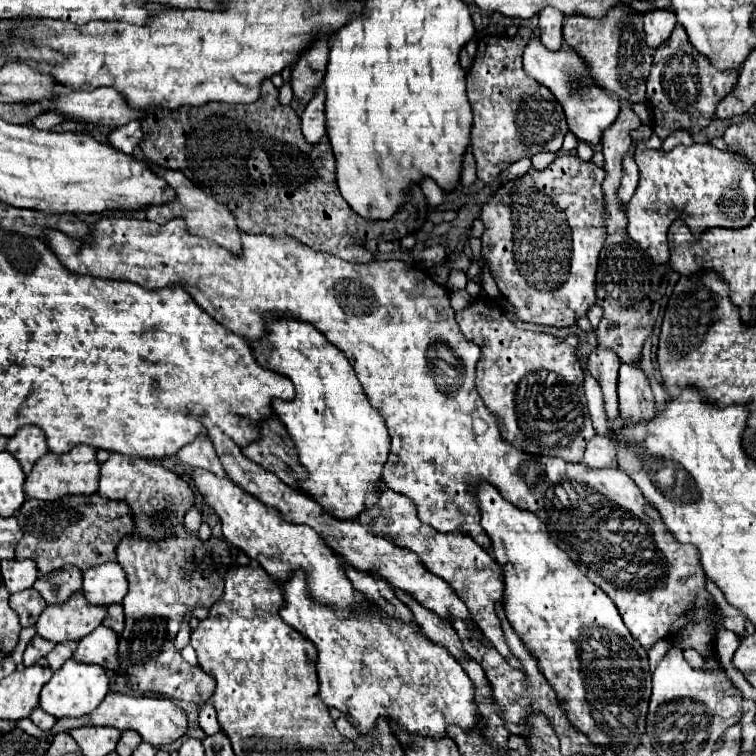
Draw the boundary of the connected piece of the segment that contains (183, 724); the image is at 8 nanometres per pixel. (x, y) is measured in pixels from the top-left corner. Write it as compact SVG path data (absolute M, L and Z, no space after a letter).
M111 692L105 696L99 708L93 712L79 716L79 718L63 718L57 720L51 732L69 732L79 726L111 726L121 732L135 730L143 736L143 742L149 742L153 746L165 746L175 742L187 732L187 716L185 712L169 698L151 698L151 696L127 696L119 692Z

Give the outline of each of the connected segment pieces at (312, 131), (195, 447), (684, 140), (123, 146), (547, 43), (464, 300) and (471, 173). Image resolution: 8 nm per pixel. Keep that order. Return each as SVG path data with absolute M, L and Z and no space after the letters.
M319 90L303 112L303 136L309 144L319 144L325 136L325 94Z
M199 436L195 442L183 446L183 450L179 450L177 458L189 468L203 468L203 470L209 470L209 472L217 474L219 478L227 476L209 438Z
M678 130L671 133L670 136L663 141L662 148L668 152L679 144L688 146L692 143L693 139L688 132L685 132L685 130Z
M135 120L135 122L129 122L129 124L125 124L125 126L119 126L119 128L111 130L111 134L107 136L107 140L109 140L109 144L115 146L117 150L127 152L127 154L133 154L133 150L135 150L137 144L141 142L141 136L143 136L141 126L139 126L139 122Z
M543 8L539 14L539 38L547 50L563 46L563 14L555 8Z
M449 290L449 300L451 300L451 308L459 312L463 310L463 306L471 302L471 296L467 294L467 290Z
M471 150L465 154L465 162L463 162L463 174L461 174L461 184L463 186L471 186L475 182L475 158L471 154Z

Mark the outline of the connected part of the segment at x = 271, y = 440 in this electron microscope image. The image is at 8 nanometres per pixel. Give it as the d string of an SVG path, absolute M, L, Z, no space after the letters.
M265 420L263 430L265 440L249 444L243 448L243 454L265 470L275 472L287 486L303 492L299 482L305 476L305 468L299 462L297 448L293 446L287 428L279 420Z

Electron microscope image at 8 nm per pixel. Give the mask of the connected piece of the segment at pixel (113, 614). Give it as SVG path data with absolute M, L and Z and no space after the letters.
M113 604L107 608L107 618L103 620L103 626L111 628L117 634L123 632L123 606L121 604Z

